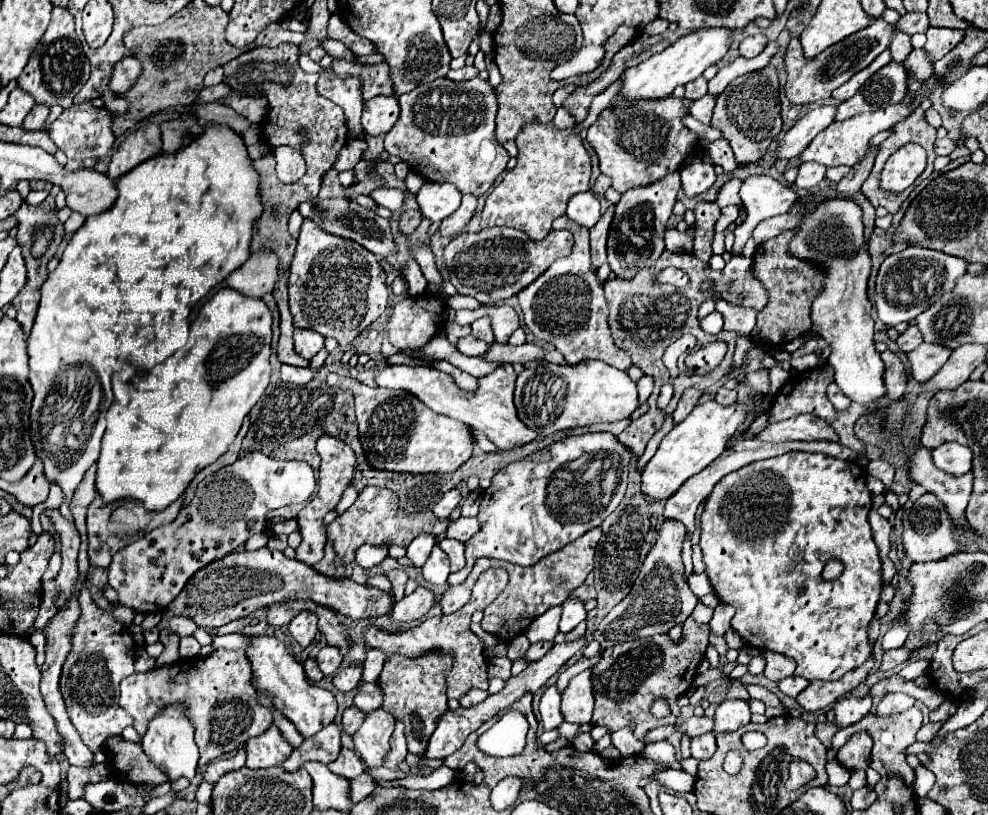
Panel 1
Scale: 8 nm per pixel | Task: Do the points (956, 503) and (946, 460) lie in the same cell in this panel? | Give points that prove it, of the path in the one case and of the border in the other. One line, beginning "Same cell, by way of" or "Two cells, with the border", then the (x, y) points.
Two cells, with the border (931, 450), (935, 466), (949, 474), (960, 476), (973, 470)

